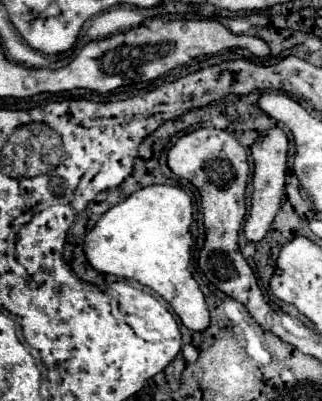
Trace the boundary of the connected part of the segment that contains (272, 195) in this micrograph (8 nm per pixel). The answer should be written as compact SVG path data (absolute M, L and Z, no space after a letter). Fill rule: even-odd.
M272 128L264 136L260 136L252 146L252 158L254 158L252 186L254 186L254 190L252 190L252 208L250 208L250 214L248 214L246 224L244 224L244 234L250 242L260 242L266 236L274 216L280 210L280 202L282 202L282 194L284 194L284 180L286 180L288 168L288 145L289 140L286 134L280 128Z

